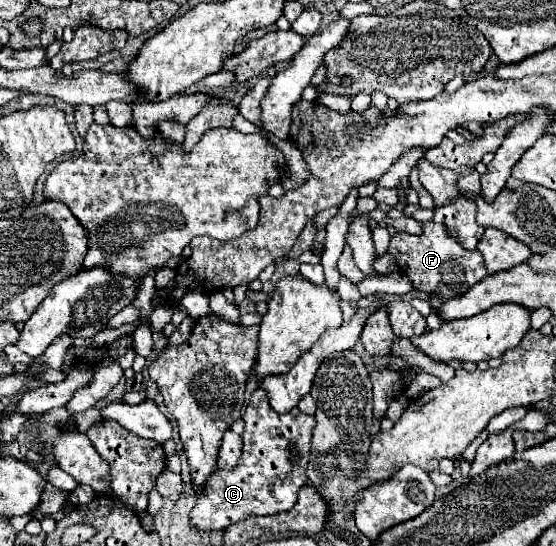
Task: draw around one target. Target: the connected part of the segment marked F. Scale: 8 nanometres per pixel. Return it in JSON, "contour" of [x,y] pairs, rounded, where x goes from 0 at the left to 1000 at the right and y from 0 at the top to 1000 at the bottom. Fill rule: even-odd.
{"contour":[[[761,407],[761,429],[757,432],[739,432],[728,425],[718,425],[703,436],[700,447],[700,465],[710,469],[718,495],[743,516],[743,527],[754,535],[768,535],[779,538],[779,546],[772,549],[772,560],[779,568],[790,568],[793,557],[808,546],[822,546],[833,535],[840,535],[844,524],[858,520],[862,513],[869,513],[876,505],[876,495],[869,487],[869,473],[858,458],[851,462],[833,462],[833,451],[804,432],[804,421],[797,410],[782,410],[782,407]]]}

